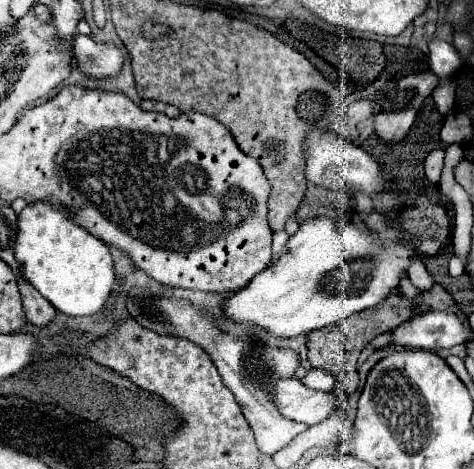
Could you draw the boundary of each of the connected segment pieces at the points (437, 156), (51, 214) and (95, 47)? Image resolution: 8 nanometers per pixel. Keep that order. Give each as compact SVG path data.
M436 148L426 160L424 160L424 174L426 178L436 184L438 178L440 178L440 172L442 172L442 164L444 164L444 152L442 148Z
M28 204L20 214L18 214L18 240L14 246L16 260L22 266L24 278L60 312L68 316L92 316L98 314L106 308L108 298L114 292L116 286L116 270L114 270L114 260L110 254L110 248L86 232L80 224L74 224L62 208L54 208L54 204Z
M74 38L74 58L88 76L114 76L122 66L122 54L112 44Z

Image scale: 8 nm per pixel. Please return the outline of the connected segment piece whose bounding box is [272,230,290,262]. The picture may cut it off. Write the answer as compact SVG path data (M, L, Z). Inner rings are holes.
M282 230L282 232L274 232L274 252L272 252L272 262L278 260L278 256L284 252L284 244L288 242L288 234Z

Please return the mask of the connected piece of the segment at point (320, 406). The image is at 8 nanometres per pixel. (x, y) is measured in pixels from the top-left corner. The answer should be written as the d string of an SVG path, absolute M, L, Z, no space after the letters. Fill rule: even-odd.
M296 376L278 380L278 384L274 384L272 400L282 416L308 426L326 420L334 410L334 396L330 392L310 390Z

